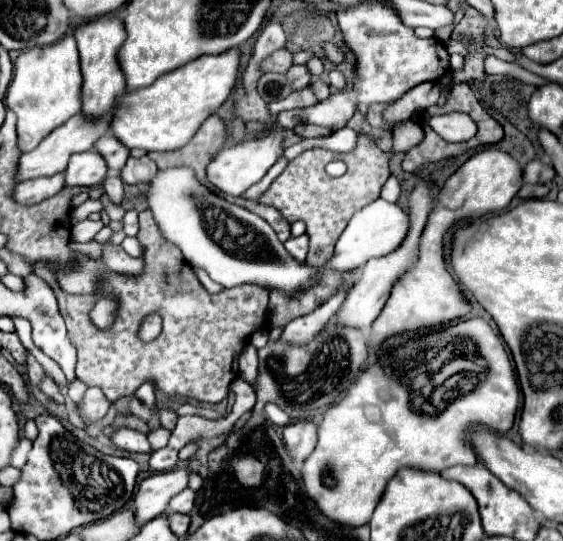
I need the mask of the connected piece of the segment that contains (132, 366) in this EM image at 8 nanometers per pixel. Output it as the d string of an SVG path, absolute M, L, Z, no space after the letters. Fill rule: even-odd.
M150 210L140 212L138 240L144 246L144 274L138 278L106 274L98 294L64 294L54 280L52 266L38 264L34 270L52 286L58 298L68 336L78 350L76 378L86 386L98 386L110 402L132 396L142 382L154 382L166 396L186 396L198 402L224 400L228 396L228 384L238 378L238 356L248 336L264 328L268 290L246 284L222 290L220 294L208 294L194 276L190 264L182 258L182 252L176 250L178 246L170 246L170 242L162 238ZM102 294L114 294L120 300L118 318L108 330L98 330L88 318L94 300ZM150 312L162 316L164 328L156 340L144 344L138 340L136 332L142 318Z

